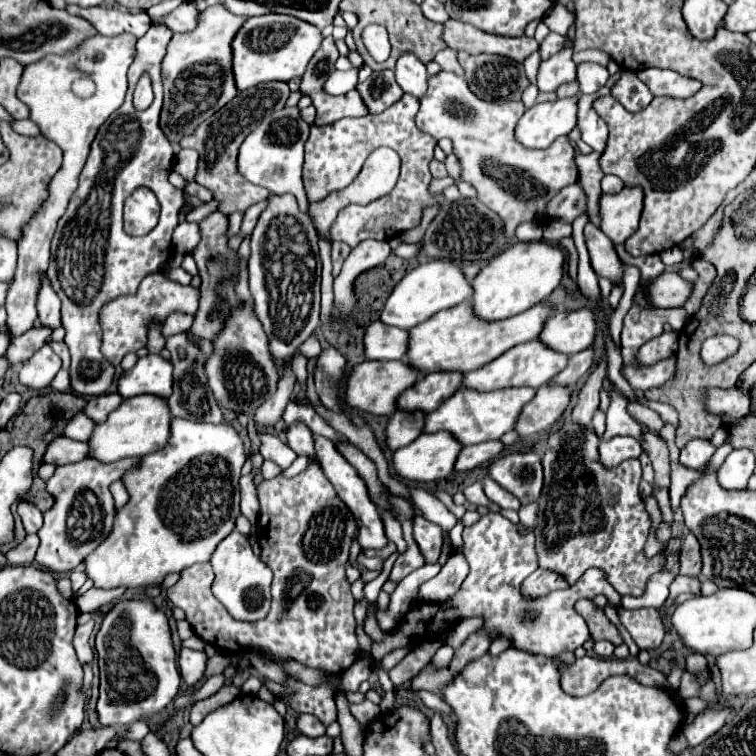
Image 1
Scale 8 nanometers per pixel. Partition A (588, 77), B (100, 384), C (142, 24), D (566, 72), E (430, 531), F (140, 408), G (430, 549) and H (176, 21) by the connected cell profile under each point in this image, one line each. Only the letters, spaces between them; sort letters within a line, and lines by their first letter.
A
B
C
D
E G
F
H

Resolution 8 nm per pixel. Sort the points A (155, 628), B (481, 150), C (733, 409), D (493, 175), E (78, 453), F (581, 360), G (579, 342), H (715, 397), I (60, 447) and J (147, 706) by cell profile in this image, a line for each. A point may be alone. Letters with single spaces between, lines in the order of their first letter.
A J
B D
C H
E I
F
G

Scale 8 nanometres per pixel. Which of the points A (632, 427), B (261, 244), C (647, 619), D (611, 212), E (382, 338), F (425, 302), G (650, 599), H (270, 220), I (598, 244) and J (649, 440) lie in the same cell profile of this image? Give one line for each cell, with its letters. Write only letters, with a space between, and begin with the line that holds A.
A
B H
C
D
E
F
G
I
J

